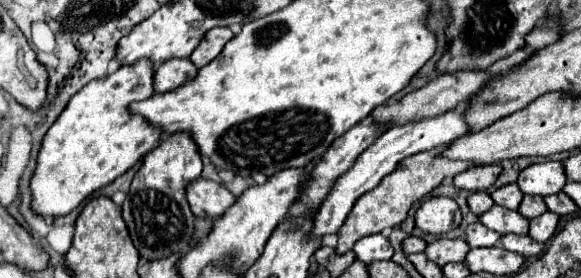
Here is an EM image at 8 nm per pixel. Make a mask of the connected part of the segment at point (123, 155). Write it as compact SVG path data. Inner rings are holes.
M138 60L120 66L114 74L88 82L52 124L38 154L38 166L32 176L32 210L42 216L70 214L82 200L98 188L110 184L144 154L148 154L162 136L162 128L150 124L144 116L130 112L132 102L146 100L154 94L154 64Z

